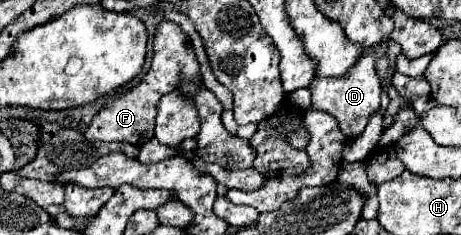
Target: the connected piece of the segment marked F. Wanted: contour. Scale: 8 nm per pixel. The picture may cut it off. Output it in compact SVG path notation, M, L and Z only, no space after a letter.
M162 20L156 26L152 66L150 66L148 74L144 76L144 80L138 86L134 86L132 90L116 96L114 100L108 100L106 106L92 118L84 136L90 142L96 142L96 140L114 142L114 140L118 140L118 142L128 142L134 146L142 146L150 138L154 138L156 104L164 94L176 90L176 74L180 74L180 70L196 70L196 74L200 74L194 50L184 46L184 42L186 42L186 34L180 30L180 26L176 26L170 20Z

